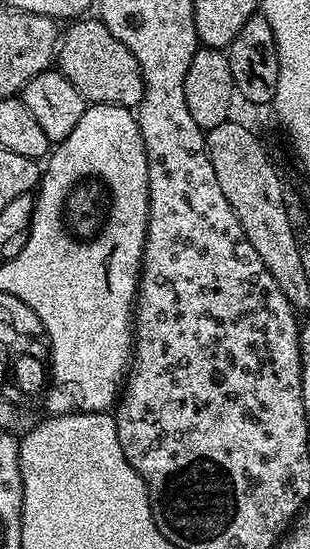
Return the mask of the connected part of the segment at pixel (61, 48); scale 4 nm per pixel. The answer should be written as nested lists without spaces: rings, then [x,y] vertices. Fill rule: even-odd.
[[[90,18],[75,19],[69,25],[71,28],[61,33],[56,48],[57,71],[68,78],[83,100],[90,104],[115,104],[121,108],[137,109],[142,101],[142,75],[132,50],[128,50],[120,38],[112,38],[101,19],[86,19]]]

